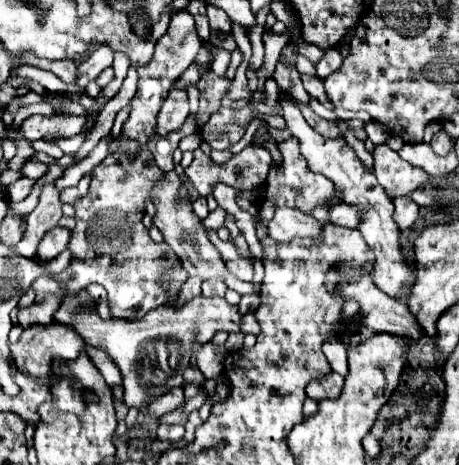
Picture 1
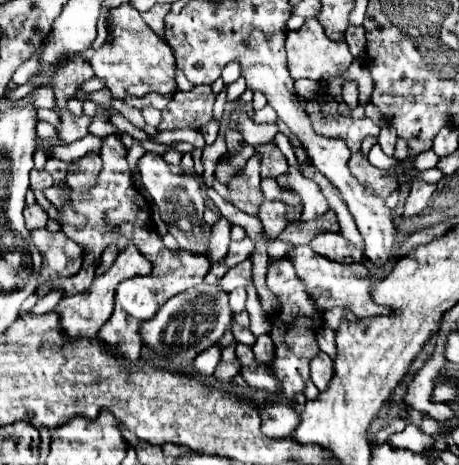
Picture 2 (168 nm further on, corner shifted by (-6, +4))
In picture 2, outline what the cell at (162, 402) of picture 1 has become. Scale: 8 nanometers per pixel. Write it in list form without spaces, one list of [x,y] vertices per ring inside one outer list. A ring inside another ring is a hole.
[[[214,344],[212,348],[208,348],[206,352],[199,354],[194,360],[194,367],[197,375],[201,377],[209,377],[213,375],[216,366],[220,361],[220,348]]]

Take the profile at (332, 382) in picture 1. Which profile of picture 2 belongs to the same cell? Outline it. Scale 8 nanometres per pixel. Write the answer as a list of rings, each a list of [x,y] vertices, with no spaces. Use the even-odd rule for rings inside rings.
[[[320,352],[312,360],[312,382],[314,382],[314,386],[320,392],[324,392],[332,380],[332,376],[334,376],[334,360],[328,354]]]

